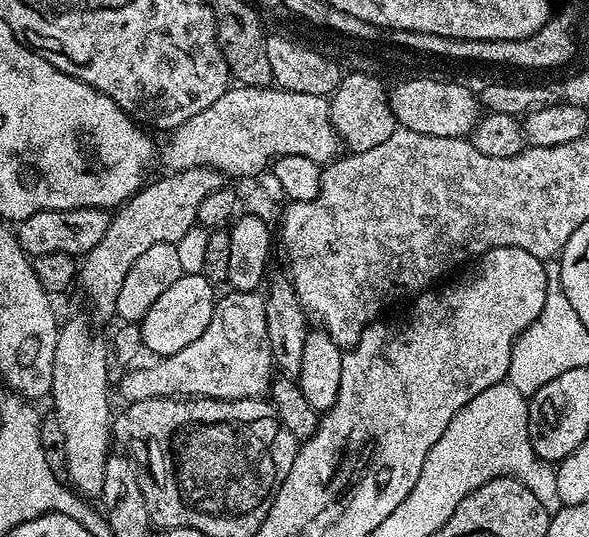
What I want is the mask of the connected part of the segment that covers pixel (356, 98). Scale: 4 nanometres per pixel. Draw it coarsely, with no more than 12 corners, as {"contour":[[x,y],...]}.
{"contour":[[344,72],[329,98],[333,127],[352,153],[397,128],[370,73]]}

